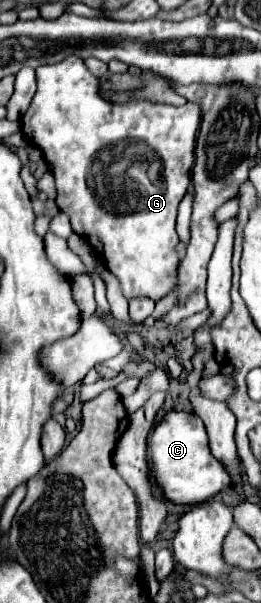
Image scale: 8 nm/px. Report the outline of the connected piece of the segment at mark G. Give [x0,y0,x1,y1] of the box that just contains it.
[21,56,201,302]

